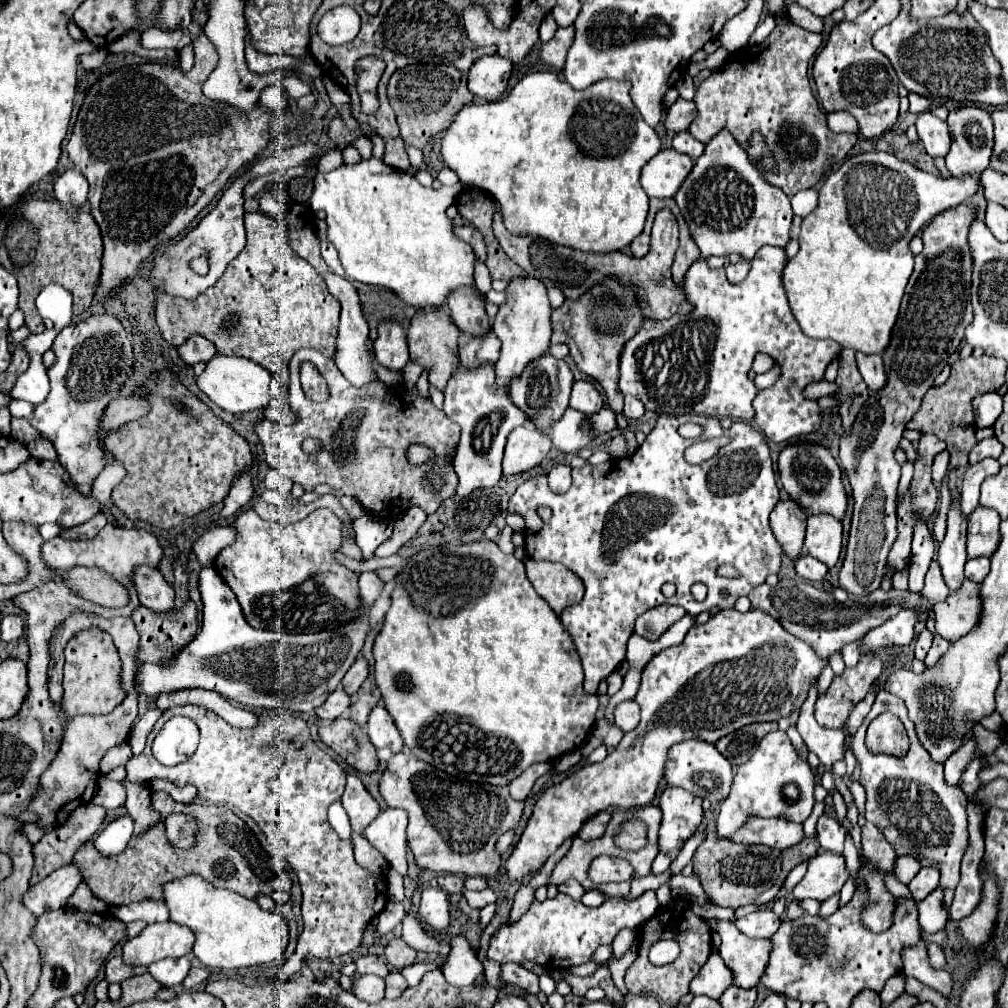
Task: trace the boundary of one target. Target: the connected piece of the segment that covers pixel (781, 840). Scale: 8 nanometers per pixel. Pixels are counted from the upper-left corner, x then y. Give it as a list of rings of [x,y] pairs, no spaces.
[[[750,816],[748,822],[730,836],[730,840],[740,844],[766,844],[774,848],[790,848],[798,844],[802,836],[802,824],[794,824],[782,818]]]

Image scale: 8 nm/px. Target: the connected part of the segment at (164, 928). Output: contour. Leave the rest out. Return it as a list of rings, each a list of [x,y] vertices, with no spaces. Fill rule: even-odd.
[[[176,922],[148,924],[136,938],[122,944],[122,960],[130,966],[152,964],[162,958],[180,958],[192,952],[194,934]]]

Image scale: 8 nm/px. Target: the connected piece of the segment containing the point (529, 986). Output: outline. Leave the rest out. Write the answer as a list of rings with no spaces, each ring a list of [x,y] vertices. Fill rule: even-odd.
[[[508,962],[501,965],[500,982],[502,985],[511,983],[535,996],[540,992],[539,977],[518,963]]]

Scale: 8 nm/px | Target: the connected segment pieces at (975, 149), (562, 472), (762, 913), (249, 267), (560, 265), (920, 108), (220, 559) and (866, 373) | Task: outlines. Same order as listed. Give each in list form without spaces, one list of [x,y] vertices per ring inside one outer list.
[[[962,106],[948,114],[948,126],[952,136],[952,146],[946,154],[946,168],[952,176],[966,176],[966,174],[980,174],[992,154],[994,136],[992,136],[992,118],[980,106]]]
[[[564,464],[552,468],[548,474],[548,484],[550,484],[552,492],[558,492],[558,494],[566,492],[572,484],[572,468],[564,466]]]
[[[760,908],[744,918],[736,920],[736,928],[752,938],[768,938],[780,926],[780,918],[770,908]]]
[[[246,212],[244,226],[248,234],[246,248],[230,262],[222,278],[208,288],[202,296],[194,300],[184,300],[178,296],[168,296],[166,292],[156,292],[156,322],[162,332],[162,338],[172,344],[180,346],[190,336],[202,334],[208,338],[218,354],[236,354],[250,360],[256,360],[260,366],[270,370],[270,374],[278,380],[284,380],[284,390],[288,386],[288,362],[298,348],[310,346],[320,350],[324,356],[332,356],[334,340],[338,334],[338,316],[340,304],[330,296],[326,290],[324,280],[318,276],[310,264],[300,258],[292,246],[288,244],[288,226],[286,222],[278,222],[276,218],[266,216],[264,212]]]
[[[496,206],[492,228],[494,228],[494,236],[496,236],[498,244],[502,246],[502,250],[528,276],[534,276],[534,278],[542,280],[548,288],[558,286],[568,298],[578,298],[582,292],[586,292],[586,288],[594,286],[604,276],[614,274],[620,280],[632,282],[638,288],[638,296],[640,296],[642,304],[646,304],[646,310],[648,310],[646,318],[664,320],[664,318],[670,318],[674,314],[686,314],[690,310],[690,304],[688,304],[682,288],[676,286],[672,282],[672,276],[670,276],[670,266],[672,266],[674,254],[678,250],[678,222],[676,222],[676,216],[670,210],[664,208],[656,214],[654,222],[658,224],[658,230],[654,230],[656,236],[652,236],[650,252],[642,258],[632,258],[624,252],[606,252],[606,254],[574,252],[572,248],[550,244],[548,240],[542,240],[540,236],[520,236],[520,234],[506,232],[506,226],[502,222],[502,208],[500,206]]]
[[[910,92],[908,100],[910,100],[910,114],[920,114],[920,112],[924,112],[924,110],[930,108],[930,100],[924,98],[924,96],[920,96],[920,94]]]
[[[248,508],[238,512],[228,526],[236,530],[236,542],[218,552],[214,560],[214,570],[236,594],[242,614],[252,628],[308,634],[338,628],[342,620],[350,620],[350,616],[358,612],[358,574],[344,568],[332,556],[332,552],[338,550],[342,542],[342,522],[332,510],[318,508],[300,522],[294,522],[290,526],[278,526],[278,522],[262,520],[252,508]]]
[[[856,352],[856,362],[858,362],[858,370],[860,370],[864,382],[868,384],[868,388],[872,392],[878,392],[878,388],[882,388],[882,384],[886,384],[886,374],[884,374],[880,354],[870,356],[870,354]]]

